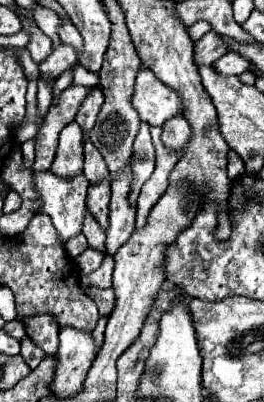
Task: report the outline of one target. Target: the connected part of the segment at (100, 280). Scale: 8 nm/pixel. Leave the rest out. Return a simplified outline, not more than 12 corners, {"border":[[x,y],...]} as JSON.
{"border":[[105,257],[97,271],[79,277],[87,287],[111,287],[113,259]]}

